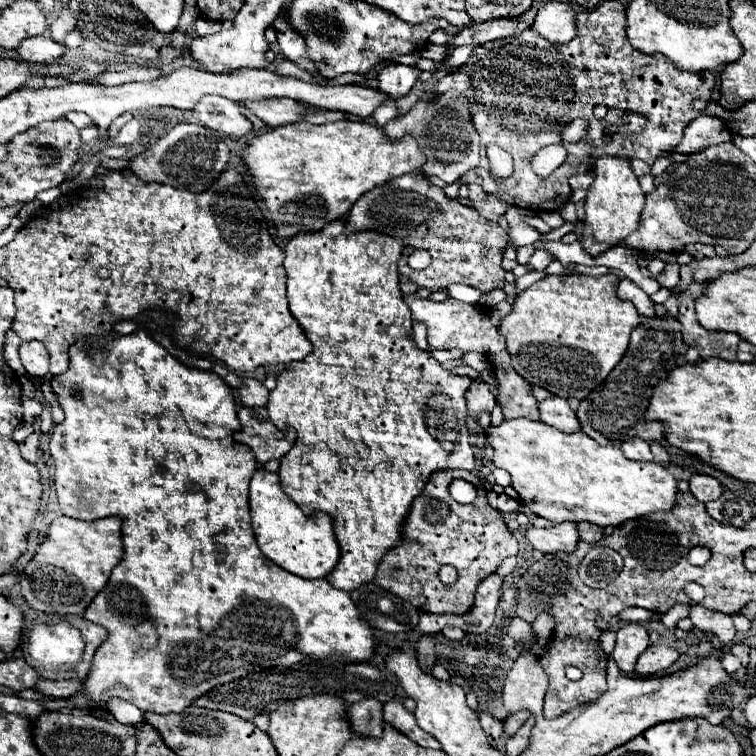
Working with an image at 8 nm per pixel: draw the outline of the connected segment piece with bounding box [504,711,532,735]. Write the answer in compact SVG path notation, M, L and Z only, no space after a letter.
M518 711L518 713L514 713L514 715L510 715L510 717L506 717L504 719L504 727L506 727L506 733L508 735L514 735L526 721L528 721L528 717L530 717L532 713L530 711Z

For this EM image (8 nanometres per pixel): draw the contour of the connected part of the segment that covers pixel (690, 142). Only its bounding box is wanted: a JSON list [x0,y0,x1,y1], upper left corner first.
[672,115,732,163]

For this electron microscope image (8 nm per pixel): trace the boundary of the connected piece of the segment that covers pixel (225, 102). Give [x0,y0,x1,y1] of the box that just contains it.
[194,95,252,139]

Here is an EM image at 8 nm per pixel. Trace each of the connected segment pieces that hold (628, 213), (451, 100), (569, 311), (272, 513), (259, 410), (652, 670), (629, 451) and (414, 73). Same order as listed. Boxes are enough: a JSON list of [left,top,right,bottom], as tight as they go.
[[580,157,644,257],[384,93,480,183],[498,273,638,399],[250,467,340,579],[234,407,296,463],[636,643,680,677],[620,437,652,461],[378,65,420,99]]

